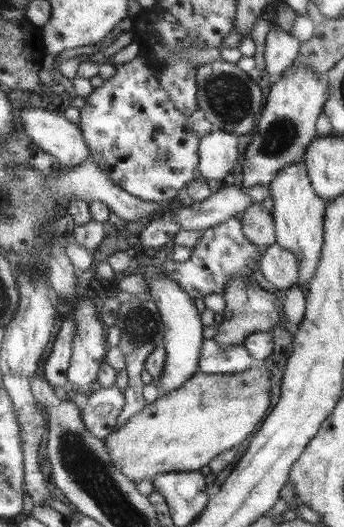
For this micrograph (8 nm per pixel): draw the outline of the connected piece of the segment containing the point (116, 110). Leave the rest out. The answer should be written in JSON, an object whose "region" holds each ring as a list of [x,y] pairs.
{"region":[[[143,55],[137,56],[133,61],[117,66],[117,72],[113,77],[107,78],[105,83],[98,88],[94,88],[92,92],[86,97],[84,106],[80,111],[80,128],[84,131],[85,139],[88,141],[89,147],[92,149],[92,158],[94,162],[105,172],[109,177],[115,181],[124,191],[129,194],[149,201],[167,203],[169,201],[177,200],[177,193],[181,189],[187,189],[200,169],[200,141],[201,136],[191,127],[190,117],[181,111],[176,103],[172,100],[170,93],[162,86],[160,79],[151,73],[151,66],[146,63]]]}

